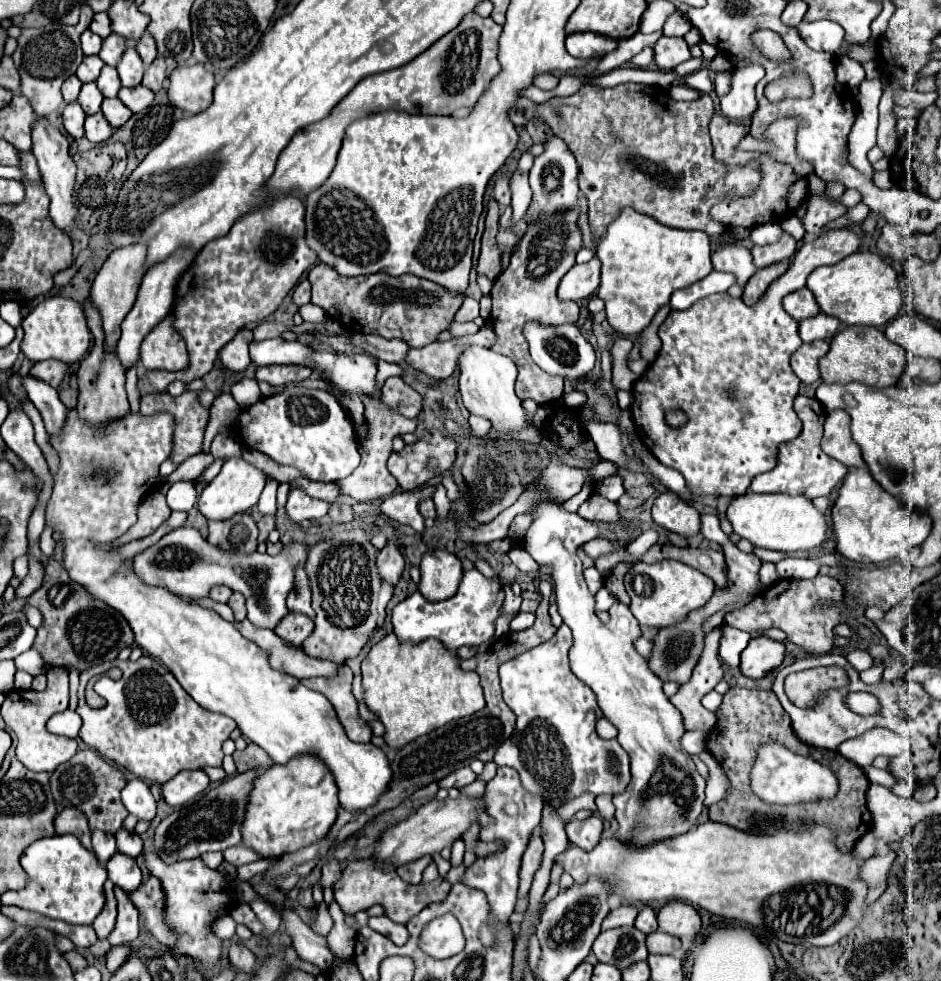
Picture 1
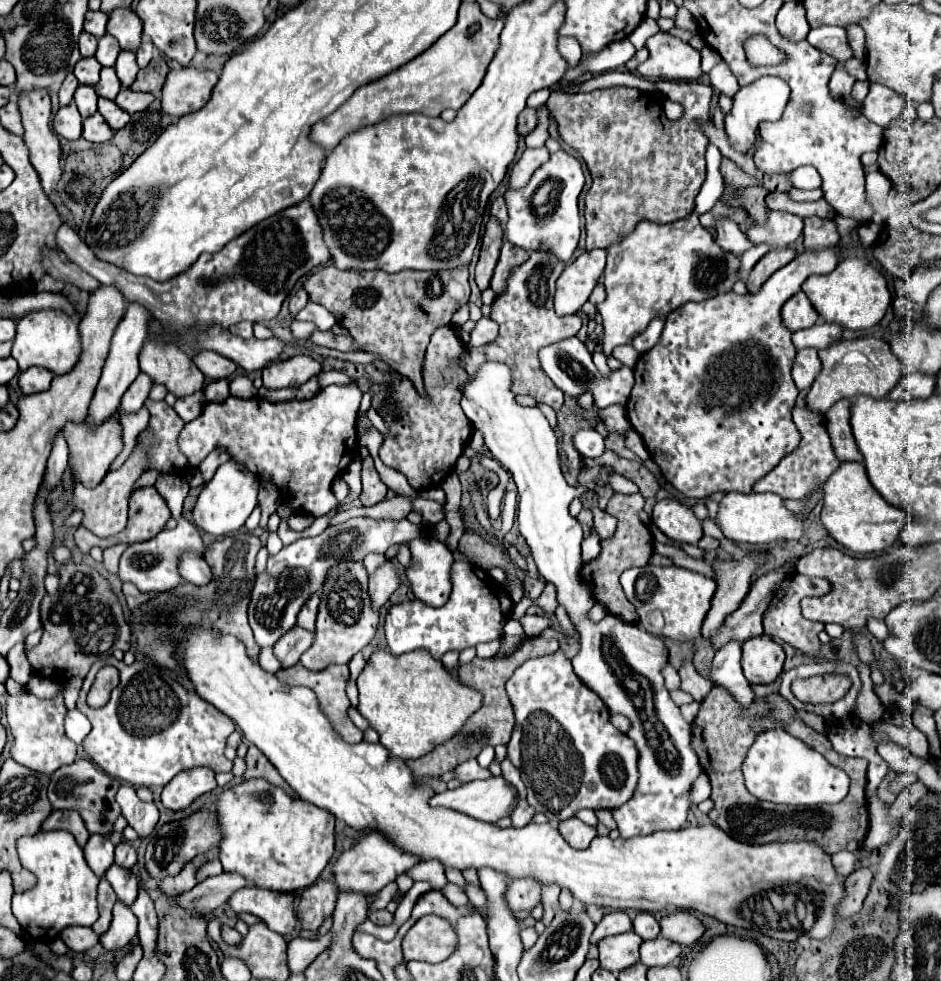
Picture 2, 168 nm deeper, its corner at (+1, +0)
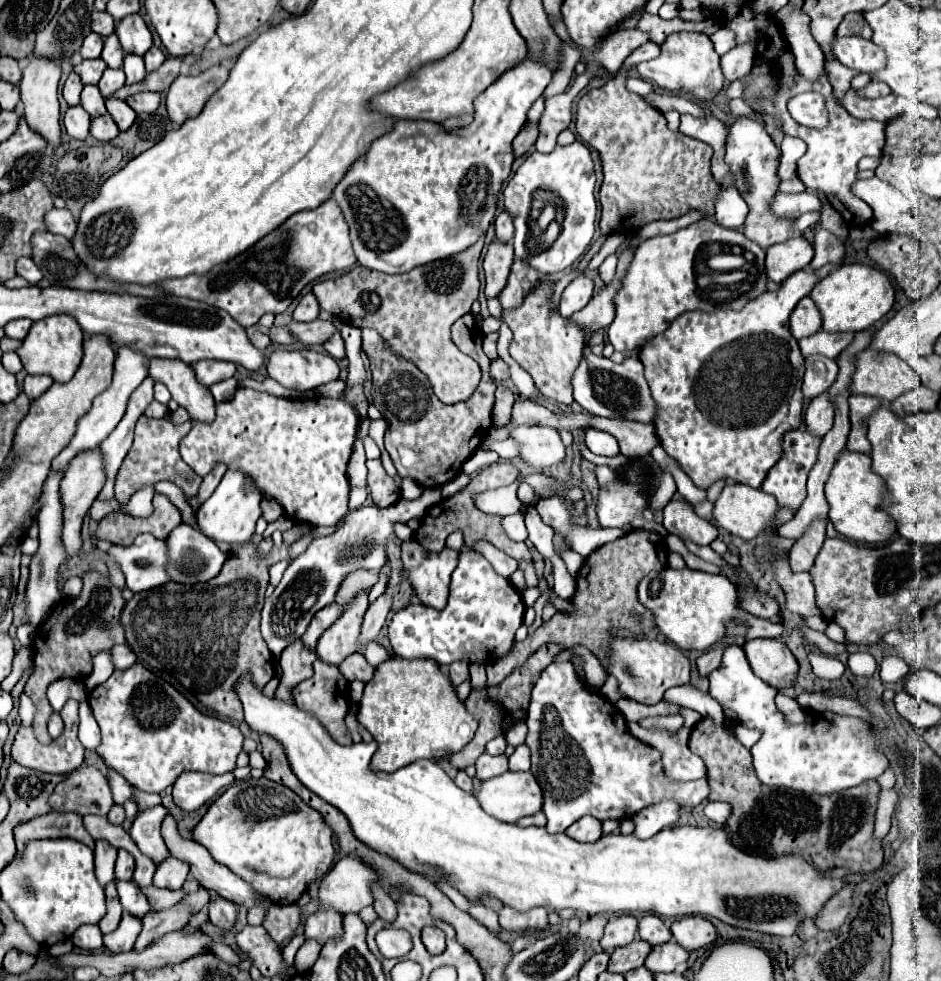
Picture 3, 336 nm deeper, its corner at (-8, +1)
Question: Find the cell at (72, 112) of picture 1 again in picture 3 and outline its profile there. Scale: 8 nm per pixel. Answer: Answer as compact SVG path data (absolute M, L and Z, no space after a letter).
M80 105L68 107L68 111L64 113L64 127L70 137L84 141L90 133L90 117L88 117L88 113L84 113L84 109Z

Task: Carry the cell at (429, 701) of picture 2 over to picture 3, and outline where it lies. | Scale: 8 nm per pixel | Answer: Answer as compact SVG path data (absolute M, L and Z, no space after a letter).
M392 657L378 665L374 677L364 687L358 721L378 743L370 763L374 771L396 771L418 759L440 761L458 753L476 733L476 719L456 697L448 675L432 659L408 661Z

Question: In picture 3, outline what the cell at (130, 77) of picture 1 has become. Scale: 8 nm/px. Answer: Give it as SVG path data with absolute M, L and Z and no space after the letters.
M126 55L124 57L124 65L122 65L124 73L126 73L126 83L140 83L146 77L146 69L144 69L144 59L140 55Z

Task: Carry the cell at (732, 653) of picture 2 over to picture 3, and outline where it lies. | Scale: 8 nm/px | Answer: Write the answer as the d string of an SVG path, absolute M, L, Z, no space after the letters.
M728 645L720 667L714 669L708 679L708 693L722 705L722 709L734 711L740 725L762 731L760 741L750 751L756 775L764 785L788 787L806 793L836 793L868 779L876 779L888 769L888 759L876 749L870 725L860 717L812 711L812 721L804 721L800 725L788 723L774 703L776 691L752 673L742 647Z

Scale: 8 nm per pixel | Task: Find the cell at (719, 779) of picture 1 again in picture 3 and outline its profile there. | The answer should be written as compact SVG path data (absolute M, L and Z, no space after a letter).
M708 803L706 809L704 809L706 817L718 825L724 825L732 813L732 807L726 805L726 803Z

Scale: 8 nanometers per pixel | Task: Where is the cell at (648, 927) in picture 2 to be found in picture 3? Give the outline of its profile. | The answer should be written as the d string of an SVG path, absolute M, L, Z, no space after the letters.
M644 915L638 923L638 935L642 941L650 945L660 945L672 939L670 929L664 925L664 921L658 915Z

